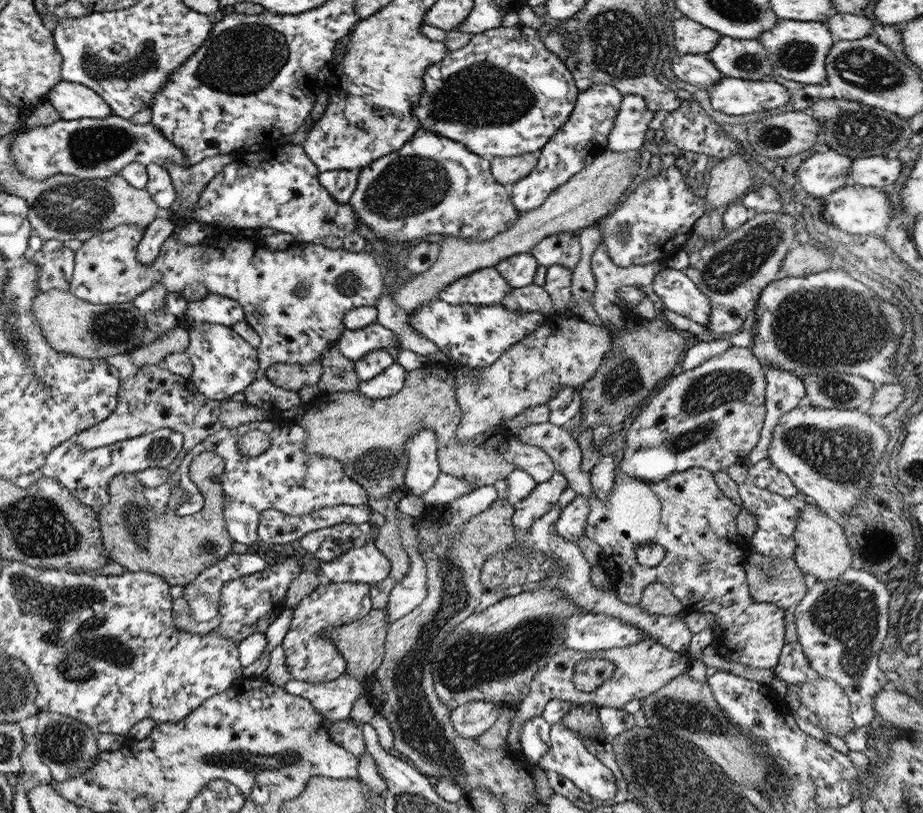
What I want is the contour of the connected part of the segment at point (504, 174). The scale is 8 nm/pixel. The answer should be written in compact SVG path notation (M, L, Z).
M524 153L511 157L491 157L491 173L500 184L510 187L528 176L537 165L538 153Z

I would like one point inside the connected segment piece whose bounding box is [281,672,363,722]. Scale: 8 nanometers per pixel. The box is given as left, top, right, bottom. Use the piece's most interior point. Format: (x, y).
(334, 699)

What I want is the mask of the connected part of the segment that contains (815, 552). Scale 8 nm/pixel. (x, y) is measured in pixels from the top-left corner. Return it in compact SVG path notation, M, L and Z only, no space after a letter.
M810 500L804 510L798 512L794 540L796 542L795 558L802 574L812 574L818 580L827 581L840 577L852 566L852 550L848 546L848 537L844 528Z

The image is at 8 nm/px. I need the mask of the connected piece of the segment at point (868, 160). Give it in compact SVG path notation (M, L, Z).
M871 156L855 158L850 167L851 183L881 189L898 180L903 164L898 158Z

